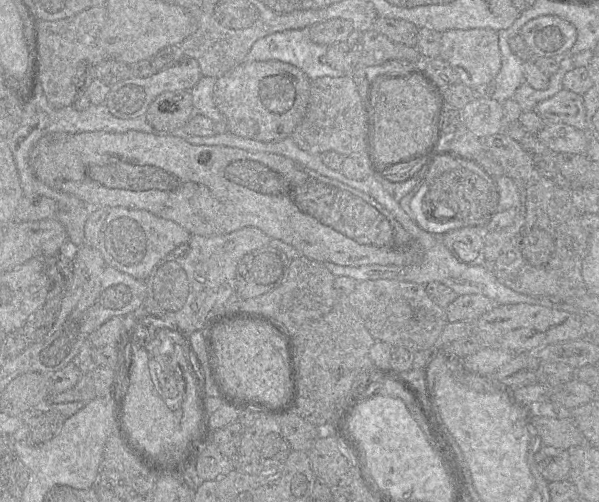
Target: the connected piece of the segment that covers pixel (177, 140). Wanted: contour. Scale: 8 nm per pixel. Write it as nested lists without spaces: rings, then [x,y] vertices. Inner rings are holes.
[[[104,131],[66,133],[49,133],[34,145],[30,152],[30,166],[37,179],[49,187],[71,194],[91,208],[117,206],[146,210],[158,217],[171,220],[191,235],[216,236],[234,232],[244,227],[257,227],[272,239],[279,239],[293,246],[300,254],[319,262],[331,262],[342,266],[379,265],[413,265],[419,264],[424,258],[424,248],[384,207],[367,194],[343,184],[335,179],[323,176],[302,164],[279,154],[269,152],[251,152],[236,147],[218,145],[192,145],[180,135],[167,132],[145,133],[127,131],[112,133]]]

